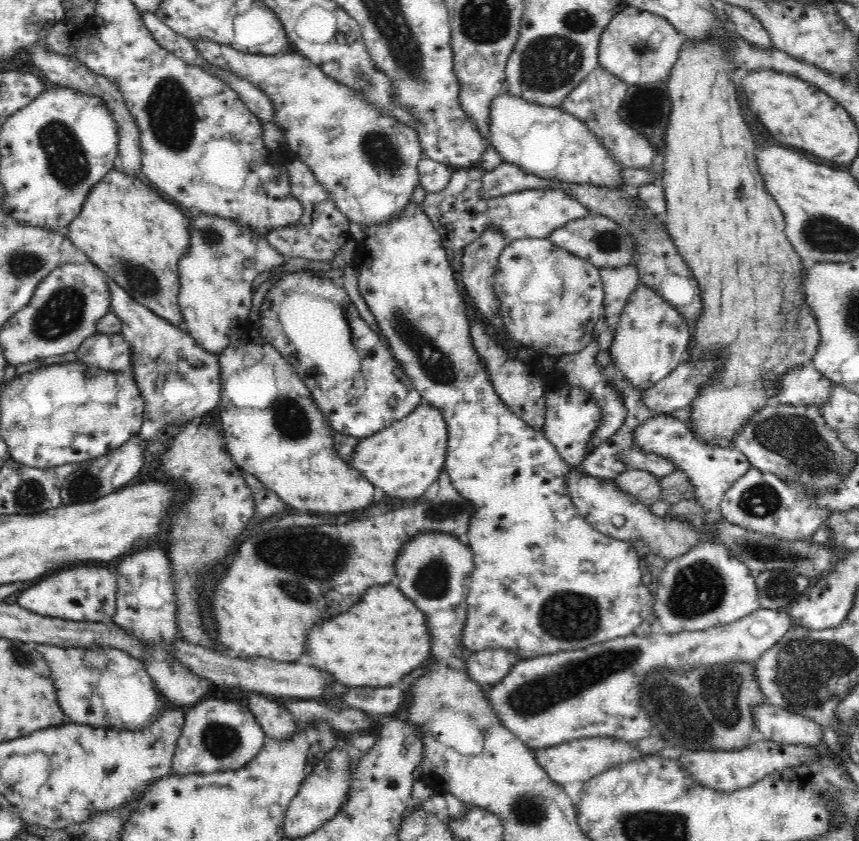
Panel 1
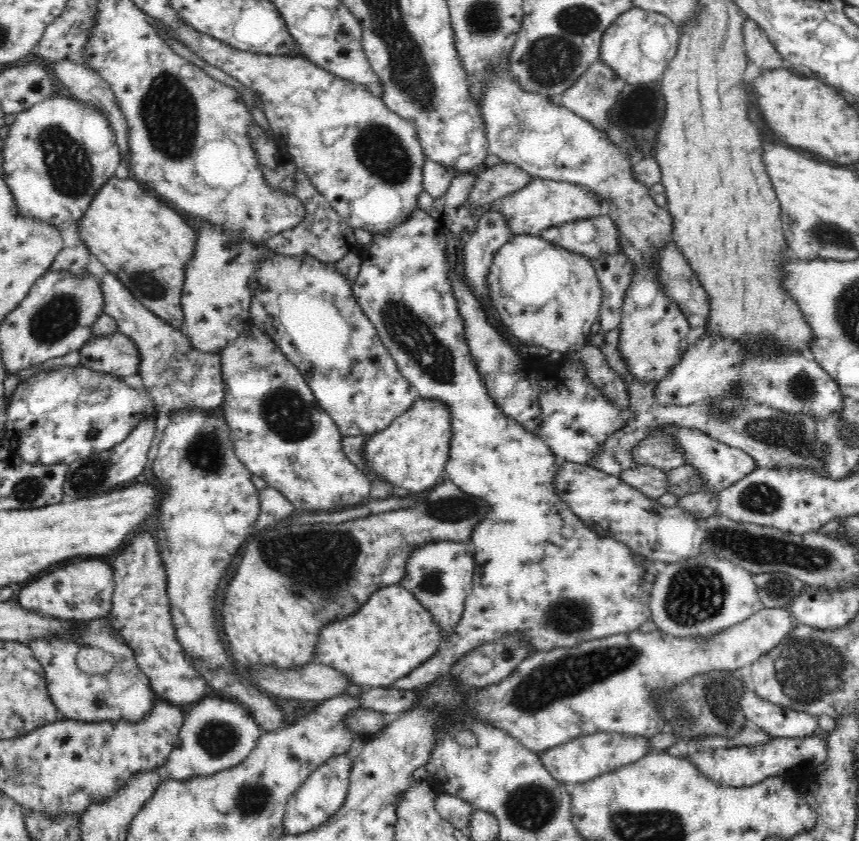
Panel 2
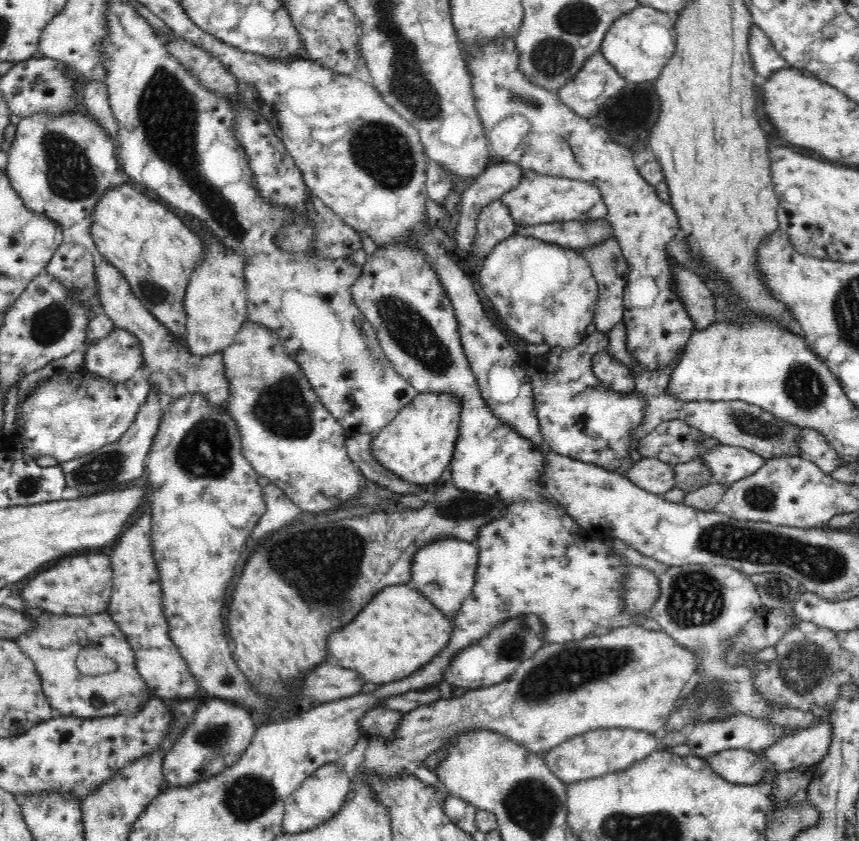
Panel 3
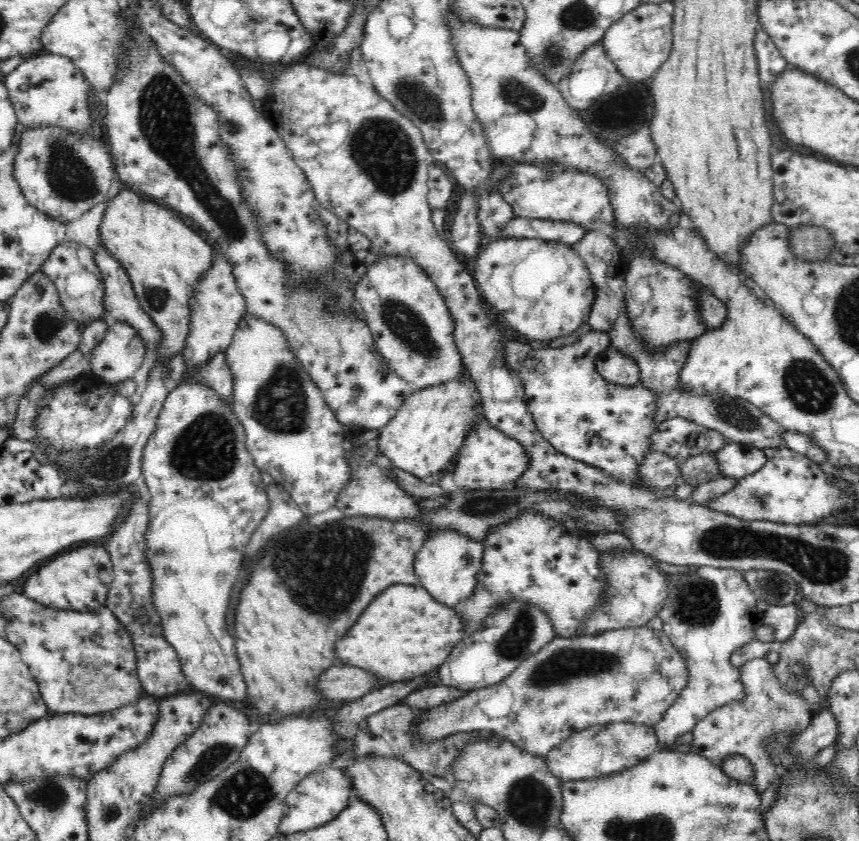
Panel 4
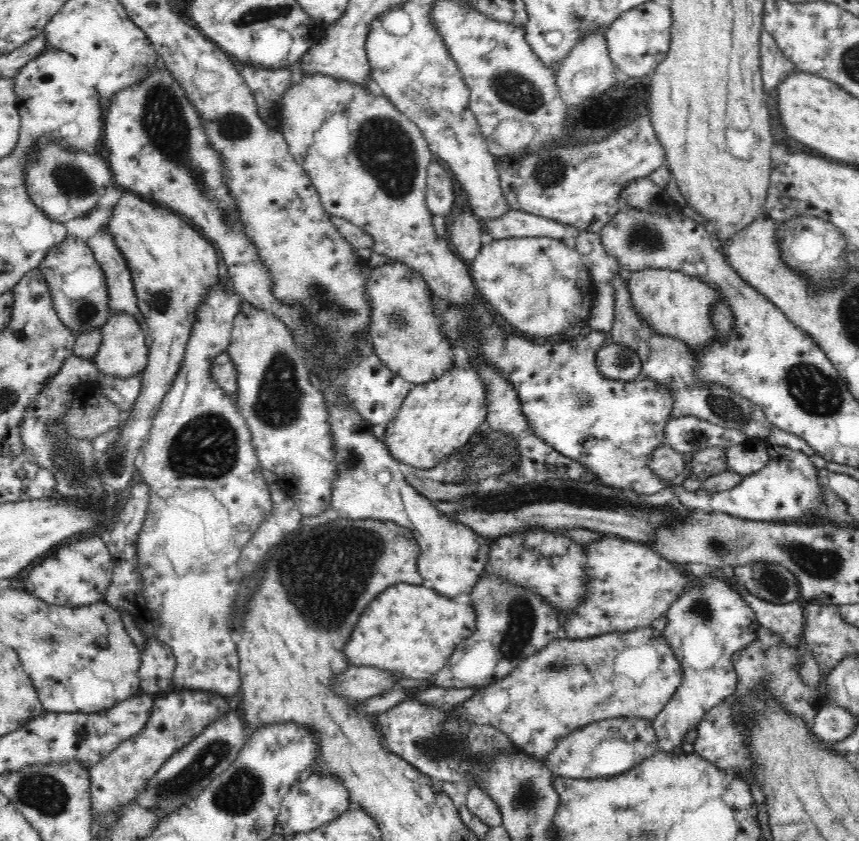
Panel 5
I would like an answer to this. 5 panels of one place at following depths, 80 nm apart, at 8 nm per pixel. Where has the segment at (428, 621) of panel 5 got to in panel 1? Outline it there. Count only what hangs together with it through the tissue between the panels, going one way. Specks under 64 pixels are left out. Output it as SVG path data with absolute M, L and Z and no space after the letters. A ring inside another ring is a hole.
M370 586L348 612L308 630L306 656L312 666L330 672L340 684L390 686L422 666L430 656L430 638L422 612L396 586Z

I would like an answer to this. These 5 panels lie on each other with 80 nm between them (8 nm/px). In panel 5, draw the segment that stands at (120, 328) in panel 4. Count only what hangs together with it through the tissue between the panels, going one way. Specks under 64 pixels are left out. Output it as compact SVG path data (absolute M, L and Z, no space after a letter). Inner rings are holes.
M116 312L103 324L101 331L102 342L97 355L92 360L100 373L112 378L124 379L144 371L149 350L146 347L140 323L133 316L125 312Z

